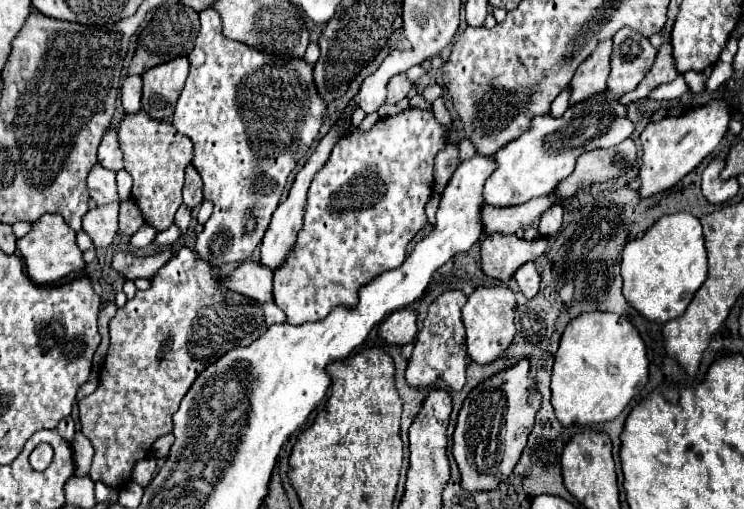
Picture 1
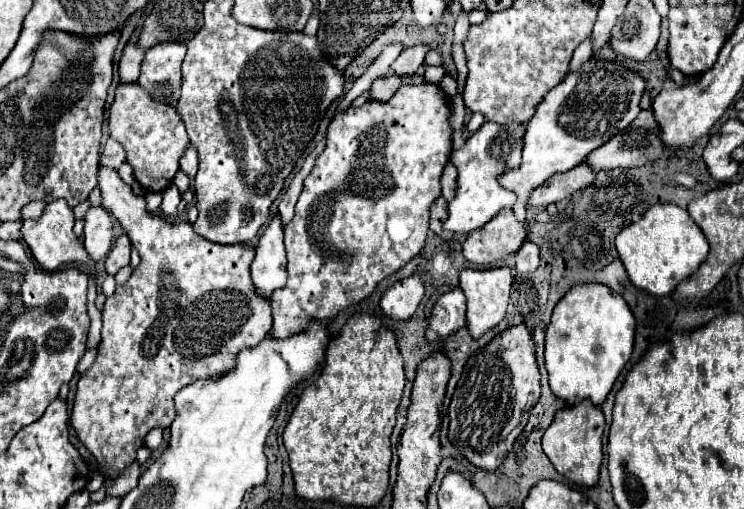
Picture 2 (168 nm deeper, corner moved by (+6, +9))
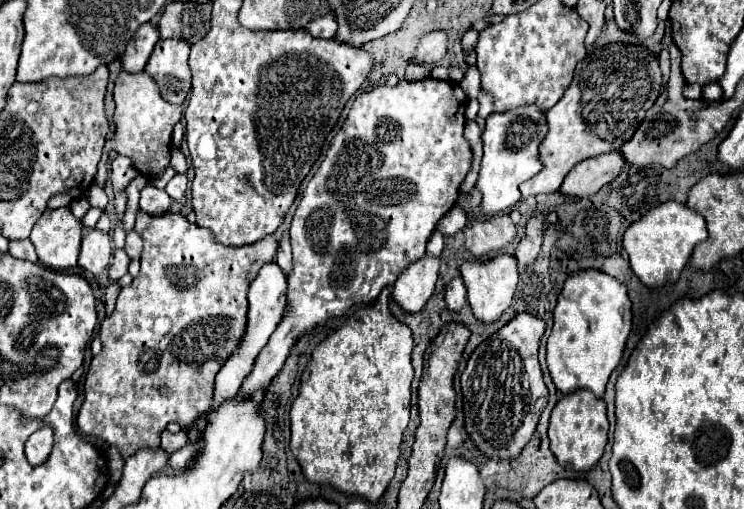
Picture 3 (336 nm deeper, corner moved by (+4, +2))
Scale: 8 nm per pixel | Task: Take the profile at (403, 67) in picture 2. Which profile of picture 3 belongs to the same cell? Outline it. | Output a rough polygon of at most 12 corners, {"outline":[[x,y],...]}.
{"outline":[[447,31],[425,35],[411,63],[437,63],[447,53]]}

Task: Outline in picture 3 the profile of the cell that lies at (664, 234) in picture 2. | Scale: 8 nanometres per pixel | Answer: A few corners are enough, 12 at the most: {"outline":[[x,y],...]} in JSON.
{"outline":[[667,201],[629,225],[623,249],[649,287],[679,279],[705,219]]}

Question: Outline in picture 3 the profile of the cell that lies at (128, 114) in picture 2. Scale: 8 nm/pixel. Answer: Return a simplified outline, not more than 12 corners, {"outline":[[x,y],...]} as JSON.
{"outline":[[153,77],[115,79],[109,145],[147,179],[169,165],[181,105]]}

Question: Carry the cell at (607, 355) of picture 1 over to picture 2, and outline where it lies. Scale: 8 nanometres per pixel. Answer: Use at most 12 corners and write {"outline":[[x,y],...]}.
{"outline":[[603,284],[573,286],[545,330],[549,386],[601,406],[635,318]]}

